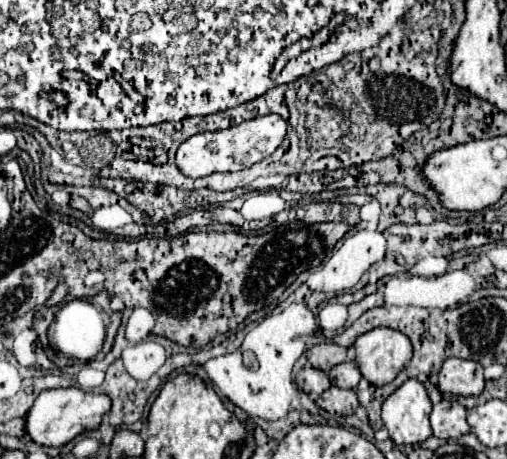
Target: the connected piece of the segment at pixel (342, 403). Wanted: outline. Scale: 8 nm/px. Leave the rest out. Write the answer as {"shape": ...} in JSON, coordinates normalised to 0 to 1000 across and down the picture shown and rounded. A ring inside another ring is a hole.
{"shape":[[[651,843],[647,852],[639,852],[627,869],[623,882],[635,887],[647,900],[663,900],[663,904],[694,904],[706,891],[706,865],[694,847],[667,847],[667,843]]]}

